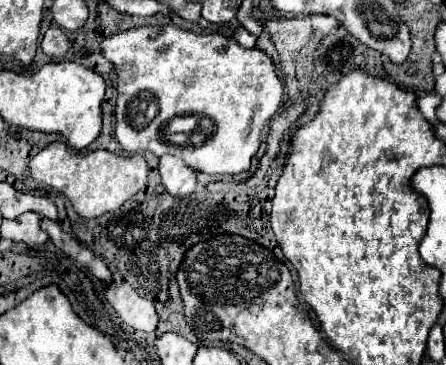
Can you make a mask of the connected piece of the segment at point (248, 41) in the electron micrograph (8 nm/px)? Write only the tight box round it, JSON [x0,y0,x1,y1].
[235,27,257,49]

